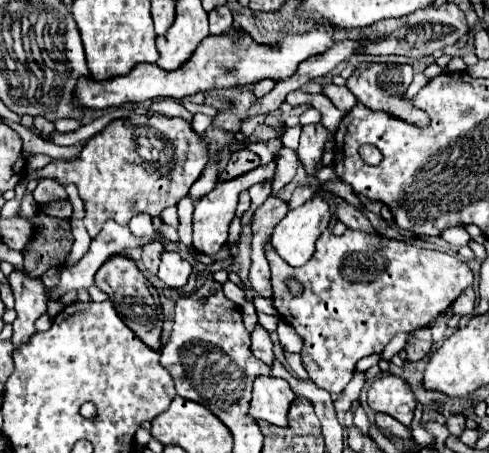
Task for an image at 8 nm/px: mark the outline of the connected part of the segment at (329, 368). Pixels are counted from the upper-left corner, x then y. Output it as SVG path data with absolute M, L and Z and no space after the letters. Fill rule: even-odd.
M331 230L321 234L313 258L301 268L289 268L287 262L275 254L275 248L269 240L265 242L265 258L271 266L273 304L285 322L291 324L303 338L303 366L307 368L311 380L331 394L343 392L343 388L353 378L357 360L383 352L395 332L413 332L431 326L439 314L445 312L455 302L455 298L473 284L473 272L469 266L451 254L423 250L409 242L387 240L359 230L347 230L343 236L335 236ZM289 276L295 276L303 284L305 292L301 296L291 296L287 292L285 278Z

